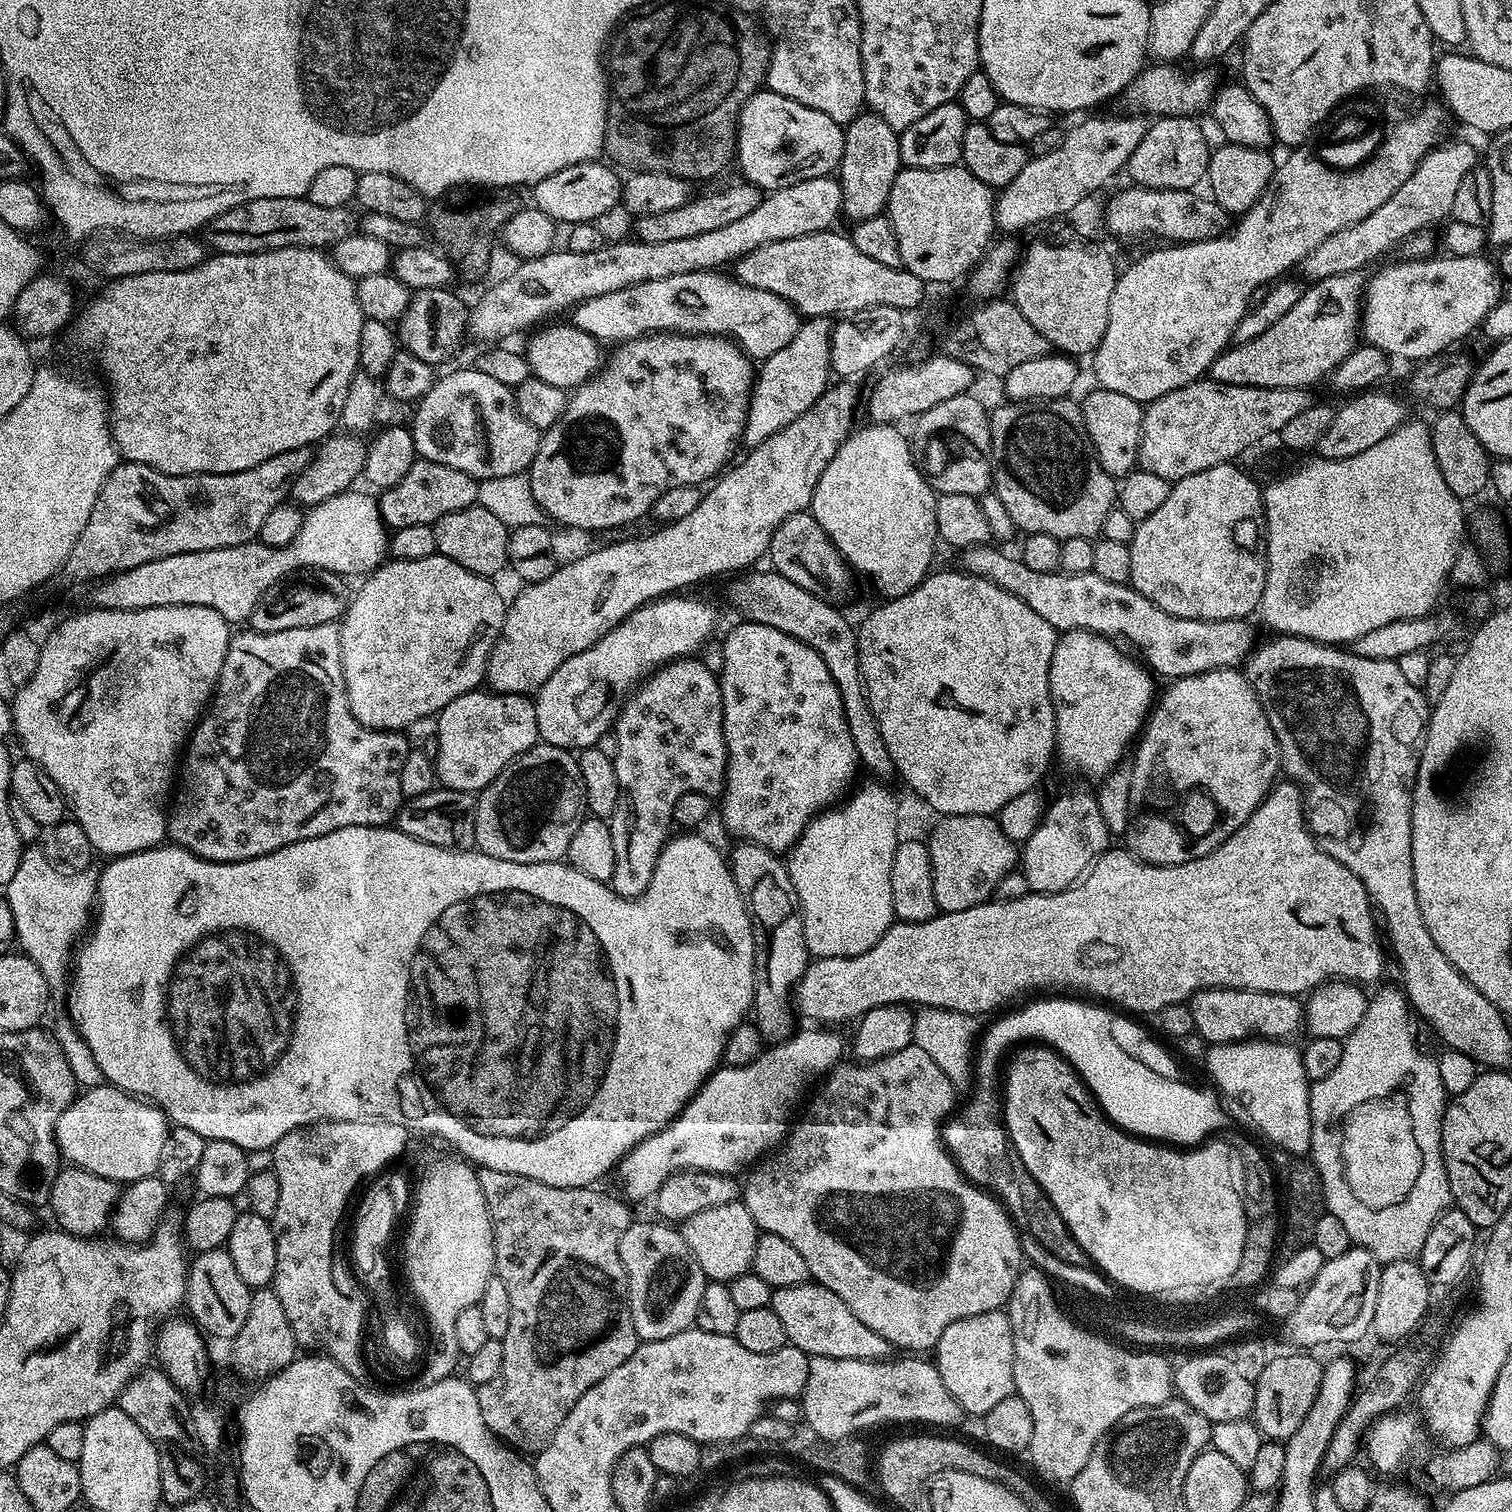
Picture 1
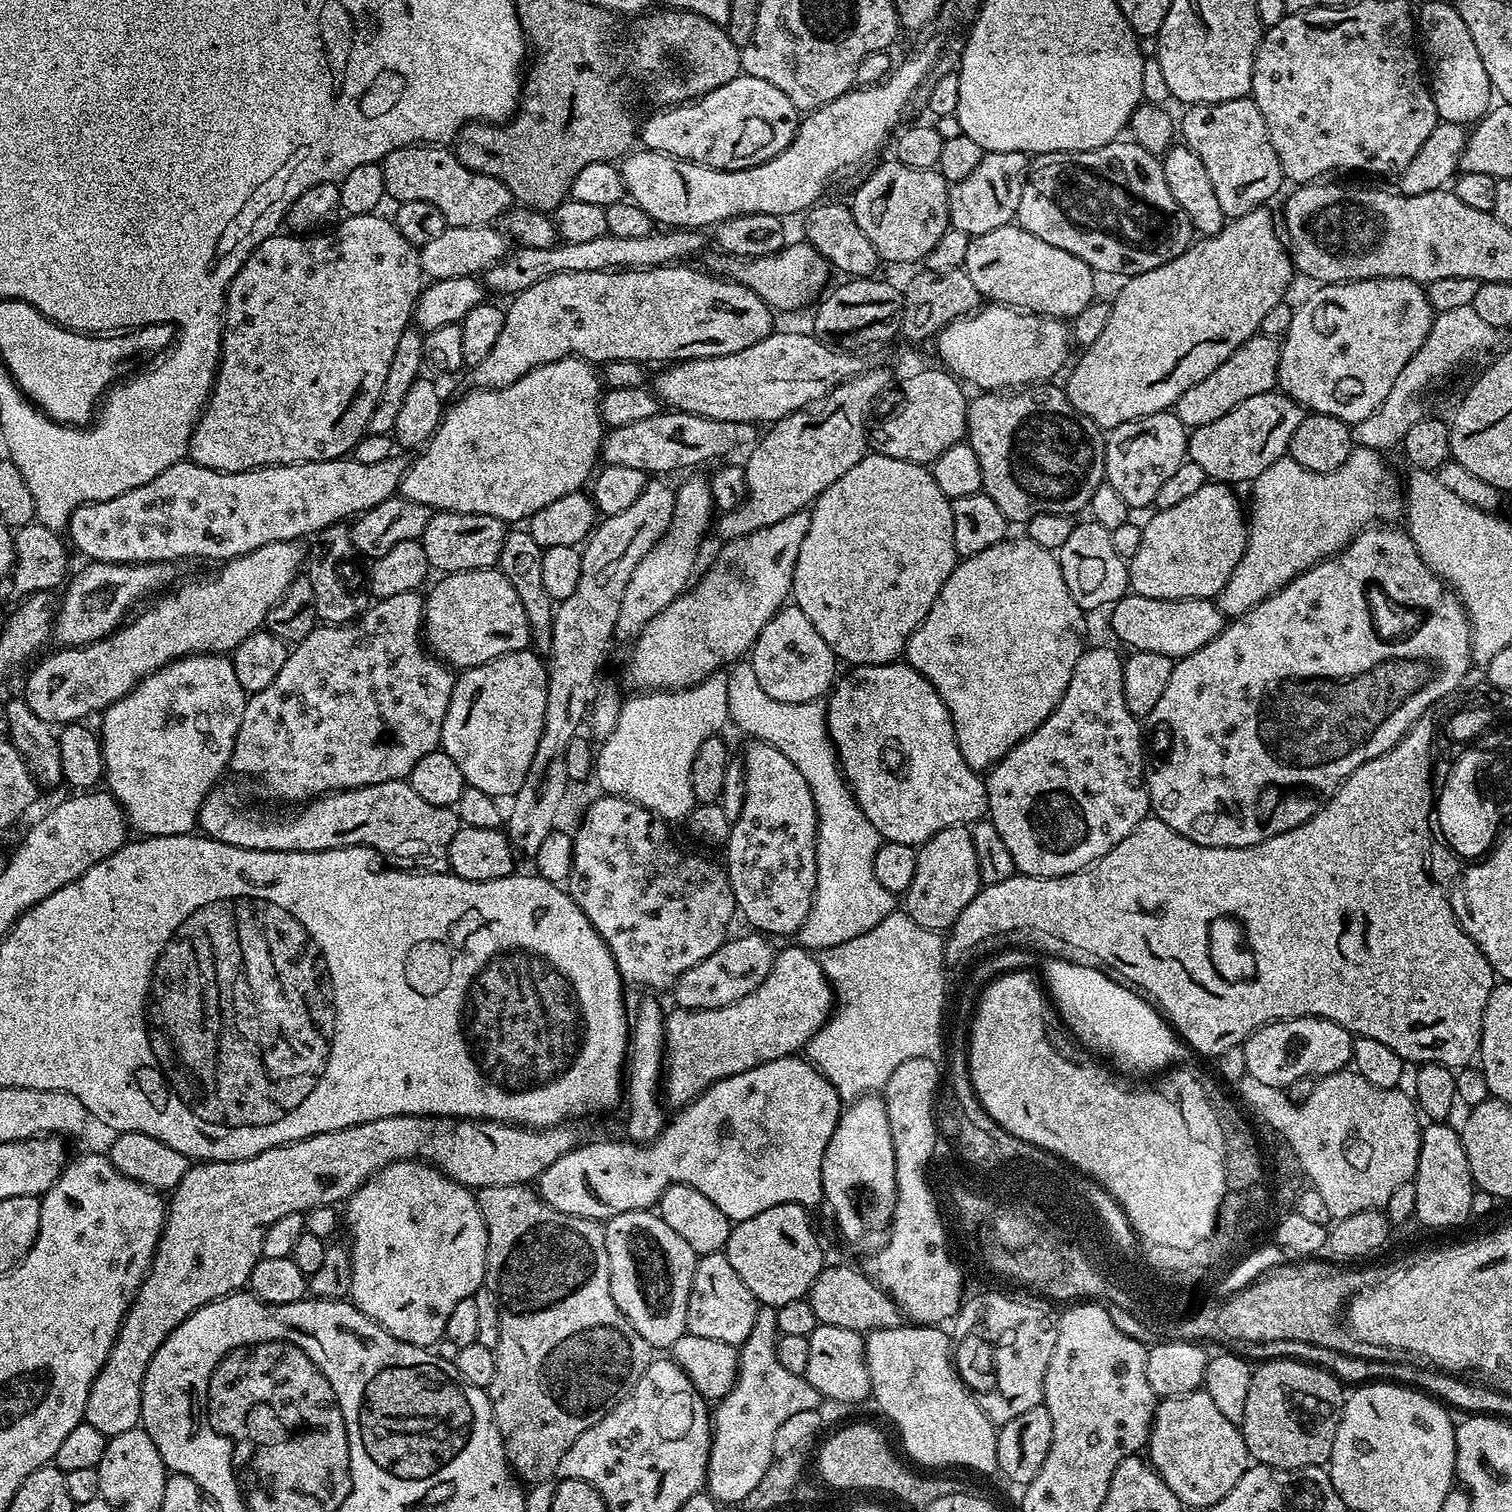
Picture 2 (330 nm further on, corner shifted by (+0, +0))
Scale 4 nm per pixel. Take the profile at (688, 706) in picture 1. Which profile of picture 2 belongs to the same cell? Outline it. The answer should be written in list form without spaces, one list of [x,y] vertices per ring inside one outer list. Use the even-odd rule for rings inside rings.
[[[759,742],[749,743],[749,748],[742,753],[746,782],[746,798],[742,806],[742,814],[738,821],[740,827],[740,844],[729,843],[728,864],[726,871],[732,893],[736,899],[739,915],[752,920],[751,927],[761,934],[772,932],[799,933],[800,927],[812,909],[812,895],[816,892],[816,807],[810,794],[810,786],[806,786],[806,778],[802,778],[798,766],[782,754],[782,750],[774,750],[774,746]]]

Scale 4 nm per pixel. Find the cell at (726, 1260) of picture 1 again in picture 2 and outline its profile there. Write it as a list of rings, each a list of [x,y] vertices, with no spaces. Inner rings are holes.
[[[783,1204],[770,1206],[770,1210],[754,1214],[754,1218],[733,1223],[732,1233],[723,1253],[730,1258],[730,1266],[734,1266],[738,1278],[742,1278],[746,1286],[750,1286],[761,1305],[778,1309],[786,1306],[786,1302],[805,1299],[808,1291],[812,1289],[814,1278],[818,1278],[818,1274],[825,1268],[824,1252],[820,1249],[820,1240],[816,1237],[815,1230],[808,1225],[808,1216],[809,1209],[801,1204]]]

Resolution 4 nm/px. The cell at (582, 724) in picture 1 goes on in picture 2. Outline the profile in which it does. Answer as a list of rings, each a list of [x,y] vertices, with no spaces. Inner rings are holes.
[[[808,510],[795,512],[774,526],[727,541],[712,569],[662,614],[650,618],[636,637],[624,668],[624,680],[632,690],[689,688],[747,657],[762,626],[789,599],[798,550],[810,530],[811,517]]]

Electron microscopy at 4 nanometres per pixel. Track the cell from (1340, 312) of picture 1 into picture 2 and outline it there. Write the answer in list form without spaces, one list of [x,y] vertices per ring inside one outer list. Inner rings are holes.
[[[1251,336],[1218,370],[1206,374],[1198,386],[1190,386],[1182,398],[1174,406],[1176,417],[1191,430],[1198,426],[1206,426],[1214,422],[1214,418],[1222,418],[1222,414],[1230,414],[1234,406],[1246,402],[1246,398],[1254,398],[1254,394],[1266,394],[1277,387],[1276,375],[1278,374],[1278,362],[1280,361],[1281,341],[1275,336]]]

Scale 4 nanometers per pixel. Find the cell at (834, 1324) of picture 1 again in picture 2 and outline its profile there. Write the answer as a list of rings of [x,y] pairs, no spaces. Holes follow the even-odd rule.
[[[901,1326],[879,1328],[864,1336],[864,1357],[870,1374],[871,1399],[892,1419],[900,1431],[904,1448],[920,1464],[940,1468],[943,1464],[961,1464],[976,1472],[997,1471],[997,1429],[988,1421],[978,1406],[975,1395],[960,1379],[954,1363],[954,1344],[940,1326]]]

